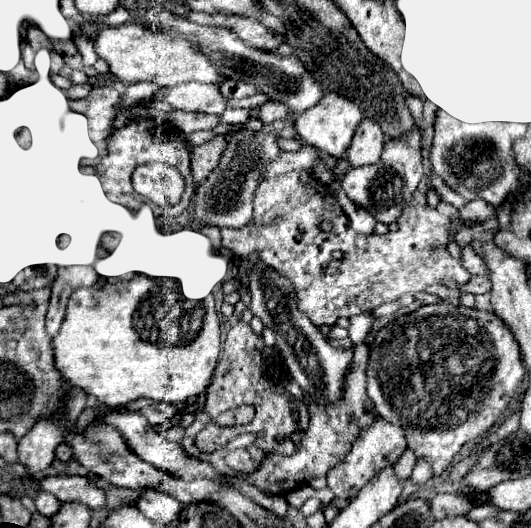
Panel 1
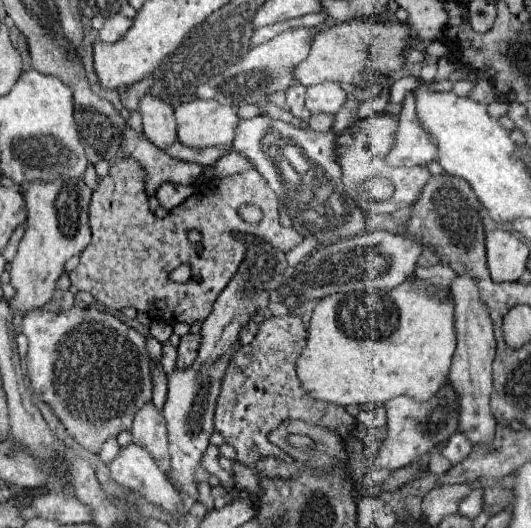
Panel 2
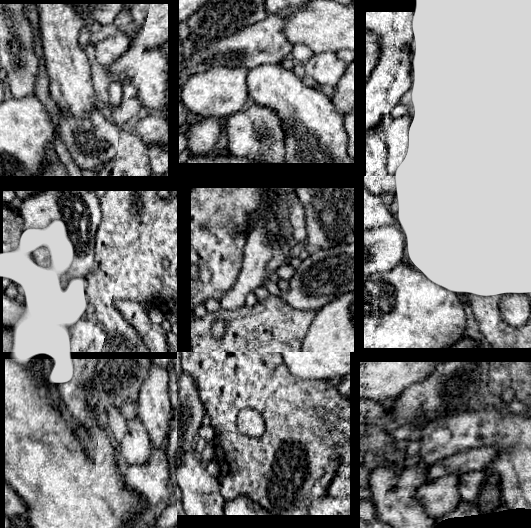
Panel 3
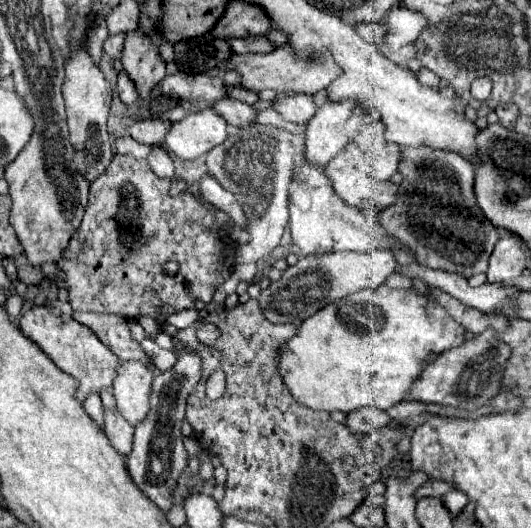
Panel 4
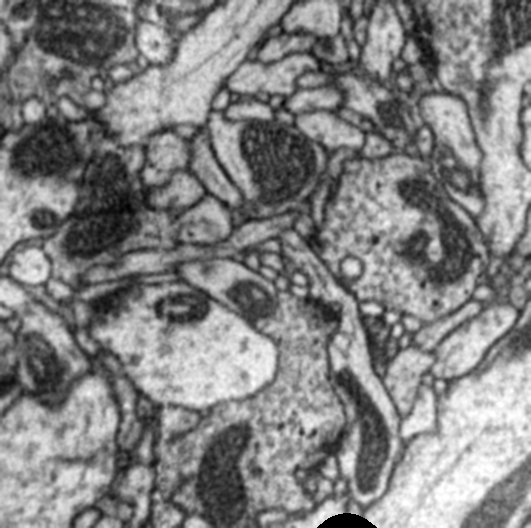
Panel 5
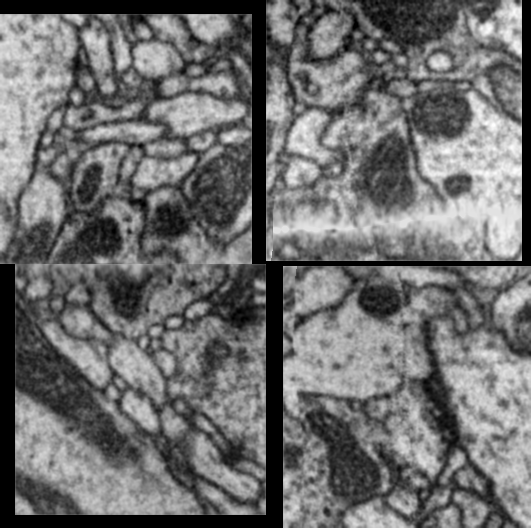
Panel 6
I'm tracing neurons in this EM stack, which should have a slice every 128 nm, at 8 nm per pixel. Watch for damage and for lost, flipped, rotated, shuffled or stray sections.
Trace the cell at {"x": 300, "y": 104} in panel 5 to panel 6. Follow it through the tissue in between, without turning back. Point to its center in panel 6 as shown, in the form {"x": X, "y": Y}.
{"x": 133, "y": 133}

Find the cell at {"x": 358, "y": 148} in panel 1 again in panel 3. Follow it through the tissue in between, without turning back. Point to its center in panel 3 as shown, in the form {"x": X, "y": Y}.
{"x": 149, "y": 70}

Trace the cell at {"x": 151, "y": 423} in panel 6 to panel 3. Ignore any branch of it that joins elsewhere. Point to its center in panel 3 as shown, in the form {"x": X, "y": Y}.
{"x": 136, "y": 447}

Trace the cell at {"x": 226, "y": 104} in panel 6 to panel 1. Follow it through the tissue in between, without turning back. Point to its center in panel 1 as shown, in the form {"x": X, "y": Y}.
{"x": 134, "y": 56}

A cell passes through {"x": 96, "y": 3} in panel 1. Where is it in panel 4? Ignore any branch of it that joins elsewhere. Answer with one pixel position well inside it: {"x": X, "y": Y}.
{"x": 405, "y": 26}

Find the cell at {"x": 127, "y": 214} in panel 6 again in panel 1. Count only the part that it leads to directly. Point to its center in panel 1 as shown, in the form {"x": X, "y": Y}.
{"x": 283, "y": 236}

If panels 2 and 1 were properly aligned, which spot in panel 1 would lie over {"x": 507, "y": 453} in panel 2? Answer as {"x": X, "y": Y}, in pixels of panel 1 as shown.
{"x": 17, "y": 449}

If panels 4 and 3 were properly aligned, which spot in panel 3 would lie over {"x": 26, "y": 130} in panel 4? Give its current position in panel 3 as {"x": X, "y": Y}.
{"x": 20, "y": 147}

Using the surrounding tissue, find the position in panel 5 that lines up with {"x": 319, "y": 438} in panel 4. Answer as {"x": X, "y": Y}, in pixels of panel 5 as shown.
{"x": 214, "y": 435}

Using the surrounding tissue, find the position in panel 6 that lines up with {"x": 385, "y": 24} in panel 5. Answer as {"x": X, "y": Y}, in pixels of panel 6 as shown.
{"x": 101, "y": 62}

